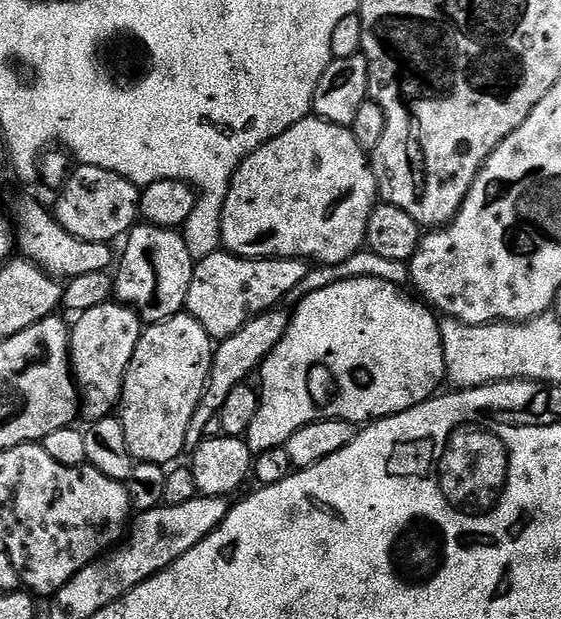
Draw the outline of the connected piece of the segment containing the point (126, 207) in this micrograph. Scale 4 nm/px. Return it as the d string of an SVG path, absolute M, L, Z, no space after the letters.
M78 165L66 178L58 194L61 195L57 198L57 210L55 209L57 223L67 228L67 232L71 232L71 236L79 240L95 240L113 244L116 243L116 238L124 239L129 231L138 225L141 213L141 190L131 180L115 172L107 172L107 168Z

